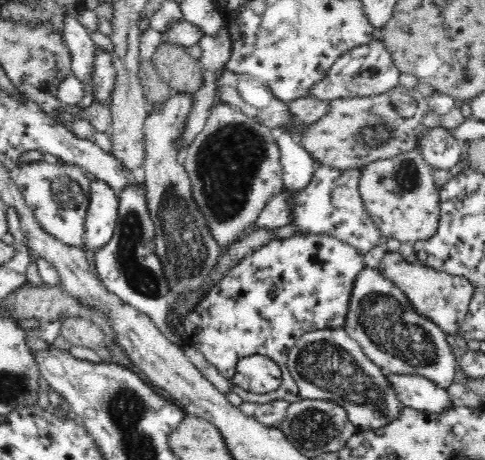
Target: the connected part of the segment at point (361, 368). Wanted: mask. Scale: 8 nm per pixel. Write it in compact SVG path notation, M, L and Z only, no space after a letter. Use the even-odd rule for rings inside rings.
M344 327L303 334L289 350L287 365L301 398L333 400L347 412L357 431L374 430L399 417L402 403L385 372L365 355Z

